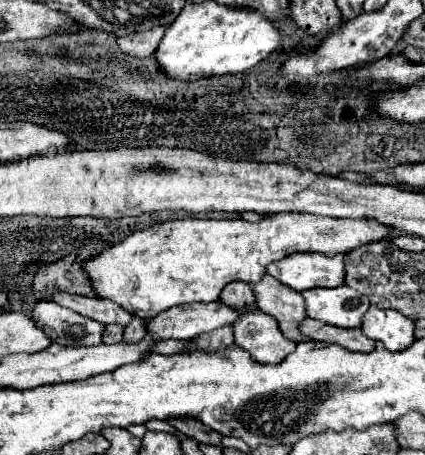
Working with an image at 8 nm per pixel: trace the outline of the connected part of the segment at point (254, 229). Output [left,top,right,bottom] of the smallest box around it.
[84,213,394,317]

